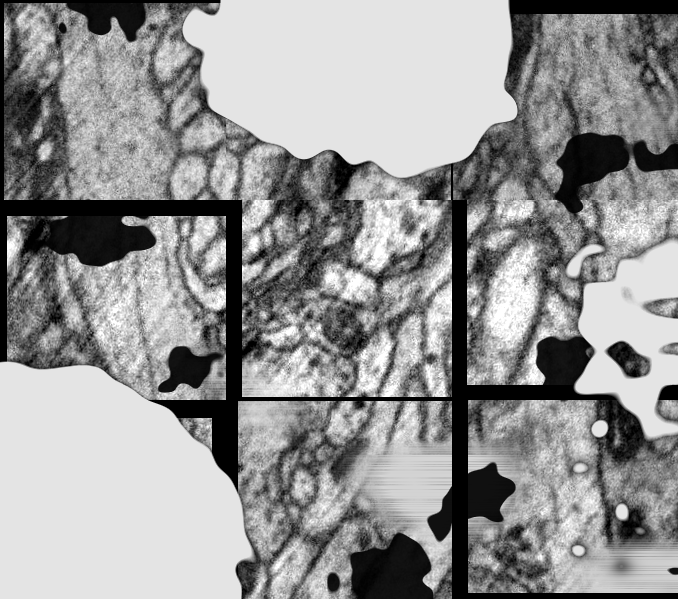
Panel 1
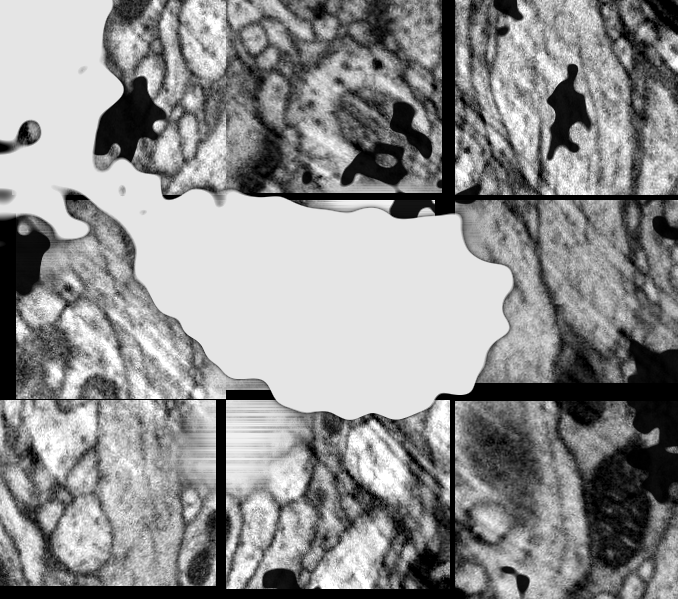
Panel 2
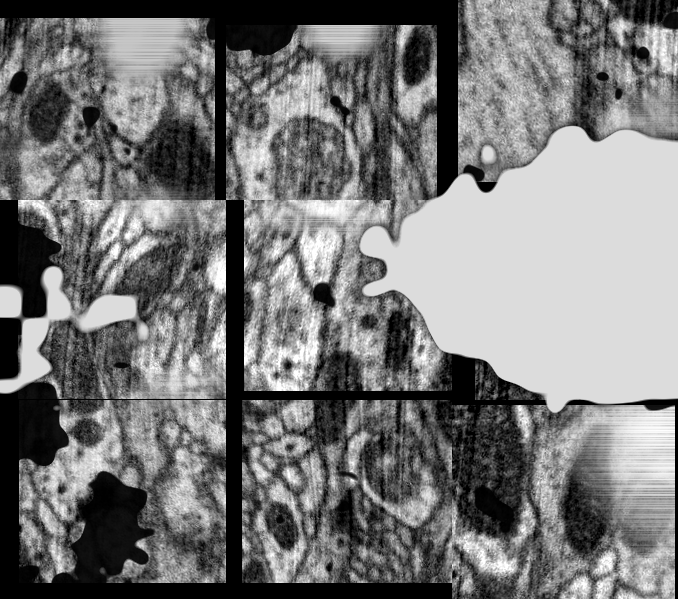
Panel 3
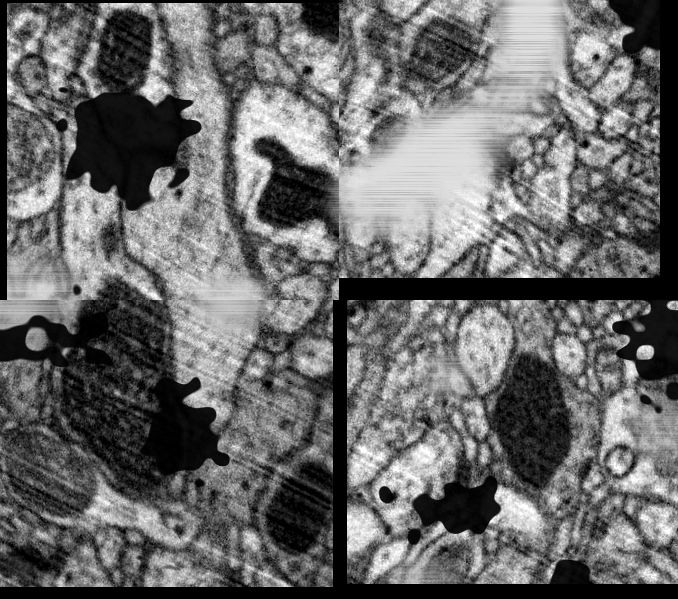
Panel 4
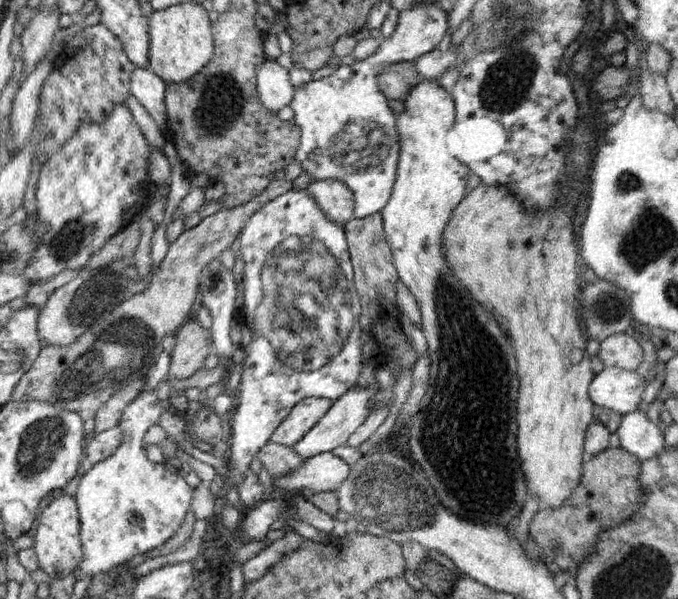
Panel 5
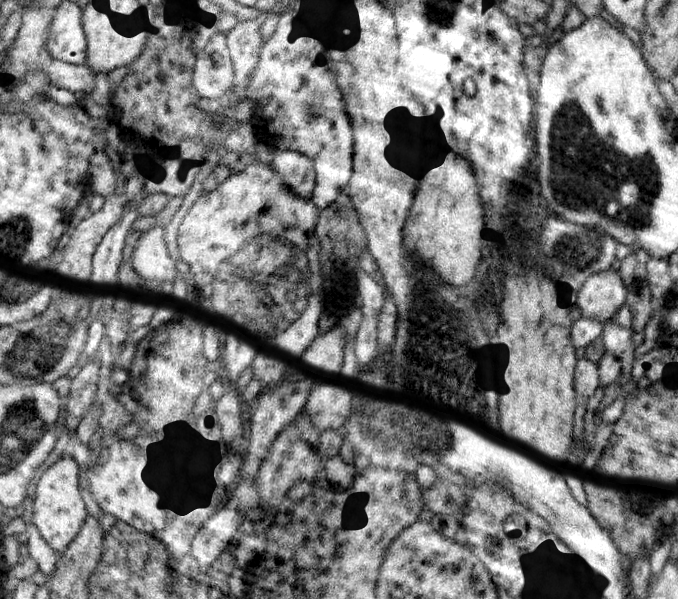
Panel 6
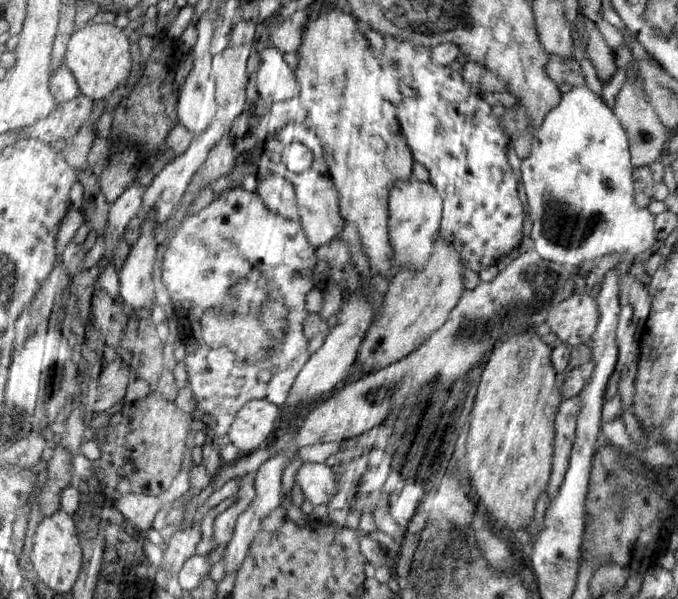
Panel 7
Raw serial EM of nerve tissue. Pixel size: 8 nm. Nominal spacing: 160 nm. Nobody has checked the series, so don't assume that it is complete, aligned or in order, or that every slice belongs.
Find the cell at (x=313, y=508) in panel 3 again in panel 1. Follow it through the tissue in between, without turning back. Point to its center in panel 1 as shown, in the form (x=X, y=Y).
(x=293, y=564)

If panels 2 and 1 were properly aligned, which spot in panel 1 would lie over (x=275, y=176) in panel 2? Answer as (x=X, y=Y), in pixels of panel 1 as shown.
(x=317, y=225)

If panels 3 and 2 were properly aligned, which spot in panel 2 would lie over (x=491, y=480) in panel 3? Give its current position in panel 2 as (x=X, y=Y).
(x=514, y=480)

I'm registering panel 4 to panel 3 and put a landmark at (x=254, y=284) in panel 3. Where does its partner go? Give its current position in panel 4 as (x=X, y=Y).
(x=591, y=561)

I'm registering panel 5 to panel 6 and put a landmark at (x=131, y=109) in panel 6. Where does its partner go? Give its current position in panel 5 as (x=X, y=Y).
(x=190, y=118)

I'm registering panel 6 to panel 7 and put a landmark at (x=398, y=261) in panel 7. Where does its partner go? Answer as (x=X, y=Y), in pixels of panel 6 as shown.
(x=396, y=229)

